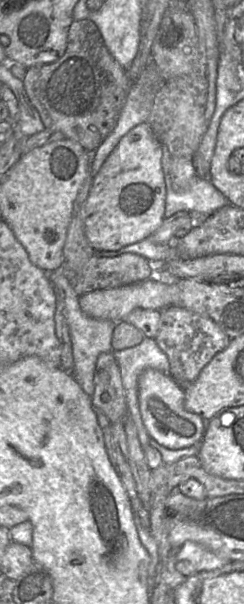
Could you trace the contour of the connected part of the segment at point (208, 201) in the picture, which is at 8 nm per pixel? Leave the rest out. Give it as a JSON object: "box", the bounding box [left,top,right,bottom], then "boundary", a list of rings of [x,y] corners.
{"box":[161,145,228,223],"boundary":[[[162,145],[161,166],[164,173],[166,200],[164,218],[186,211],[192,215],[195,223],[203,222],[209,215],[228,204],[226,197],[211,183],[208,177],[196,176],[190,188],[177,193],[173,190],[169,174],[170,153]]]}

